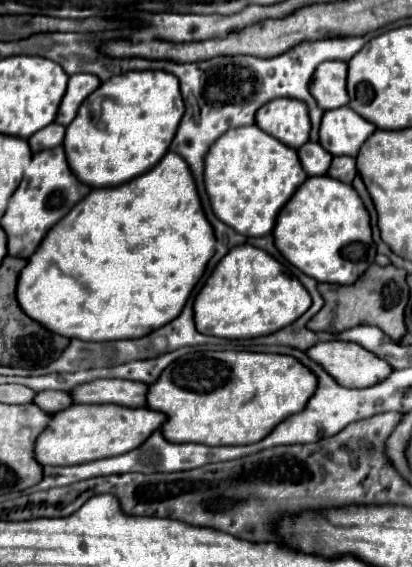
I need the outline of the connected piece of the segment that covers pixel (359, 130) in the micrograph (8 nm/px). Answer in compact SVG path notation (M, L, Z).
M348 106L328 110L320 124L320 146L332 156L358 156L360 146L374 130L376 126L372 122L364 120Z

